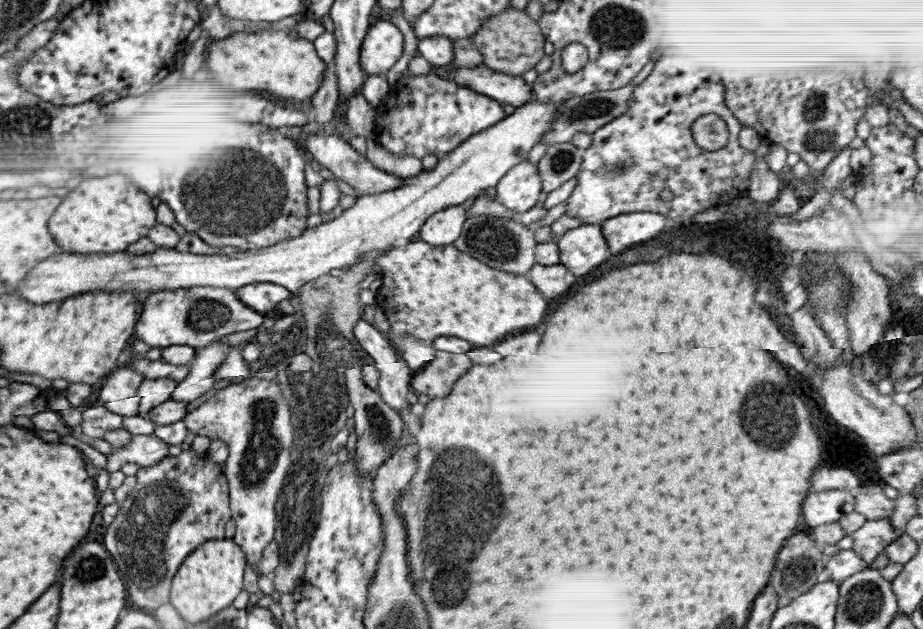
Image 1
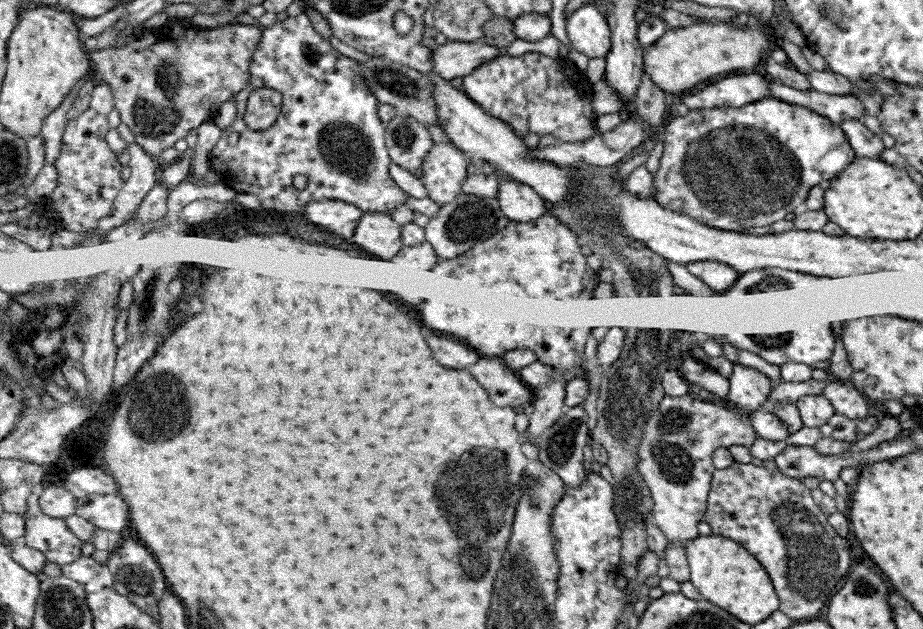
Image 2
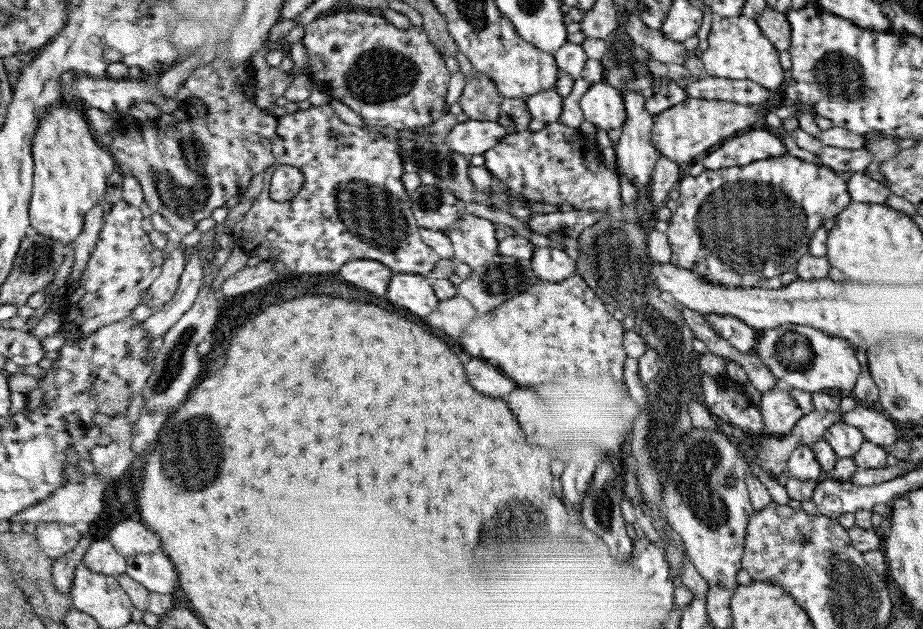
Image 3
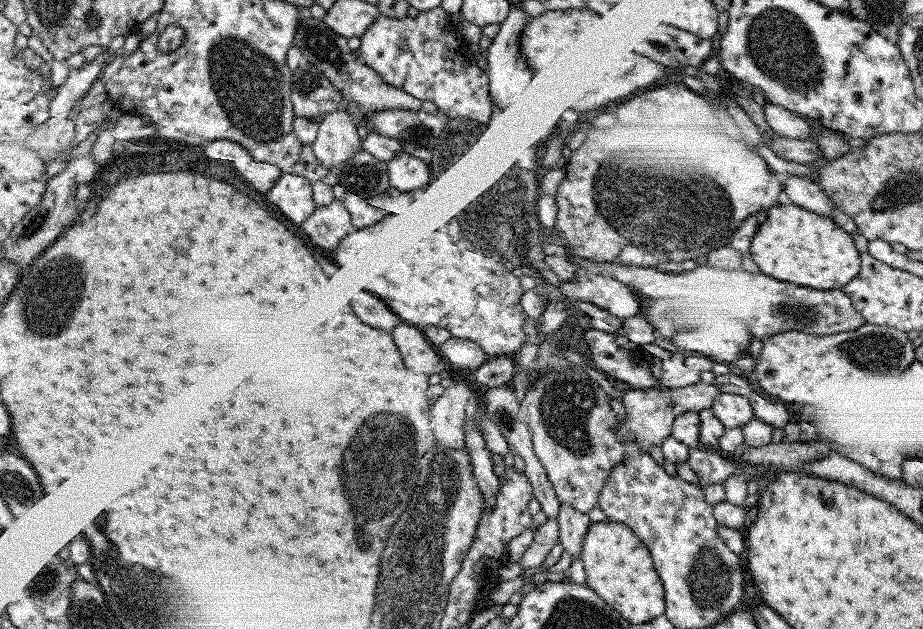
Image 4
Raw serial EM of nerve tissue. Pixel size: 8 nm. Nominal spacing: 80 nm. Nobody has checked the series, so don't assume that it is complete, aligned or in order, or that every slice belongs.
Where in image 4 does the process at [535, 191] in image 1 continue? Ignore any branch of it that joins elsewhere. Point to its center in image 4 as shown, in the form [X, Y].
[338, 141]

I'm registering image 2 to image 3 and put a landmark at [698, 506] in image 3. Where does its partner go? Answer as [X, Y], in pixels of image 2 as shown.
[661, 459]

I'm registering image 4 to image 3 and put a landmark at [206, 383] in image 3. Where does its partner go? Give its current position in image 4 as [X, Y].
[77, 229]

